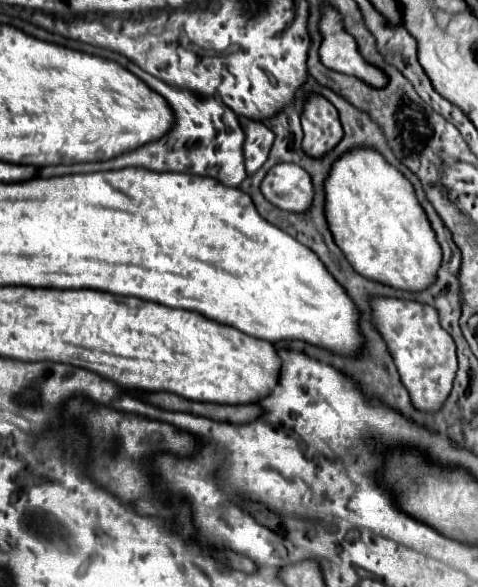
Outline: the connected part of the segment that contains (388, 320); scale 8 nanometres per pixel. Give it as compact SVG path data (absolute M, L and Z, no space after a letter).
M371 297L369 305L371 323L385 339L387 349L399 369L401 381L411 393L413 405L423 411L437 411L447 399L457 371L455 341L445 329L441 329L437 309L395 297L391 297L391 301L375 301L375 297Z

